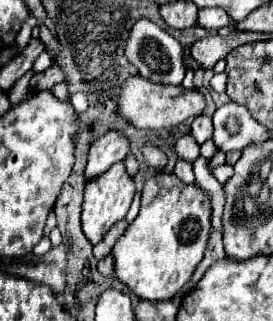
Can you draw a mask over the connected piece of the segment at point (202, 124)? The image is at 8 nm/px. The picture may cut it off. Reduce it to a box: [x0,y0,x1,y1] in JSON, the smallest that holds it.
[191,115,213,145]

